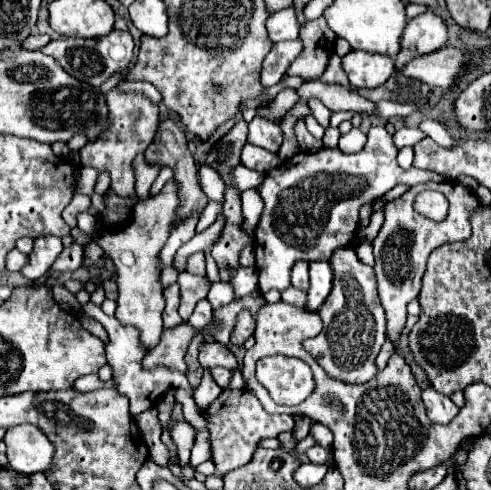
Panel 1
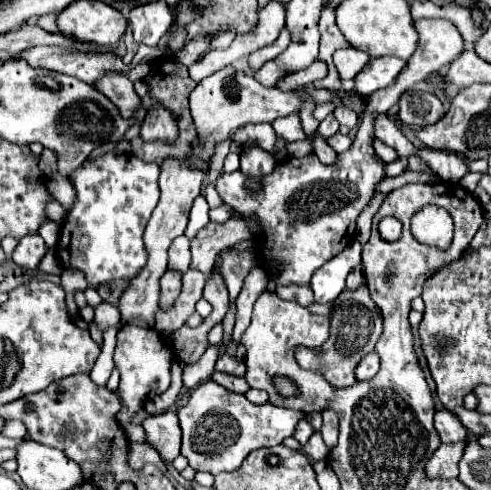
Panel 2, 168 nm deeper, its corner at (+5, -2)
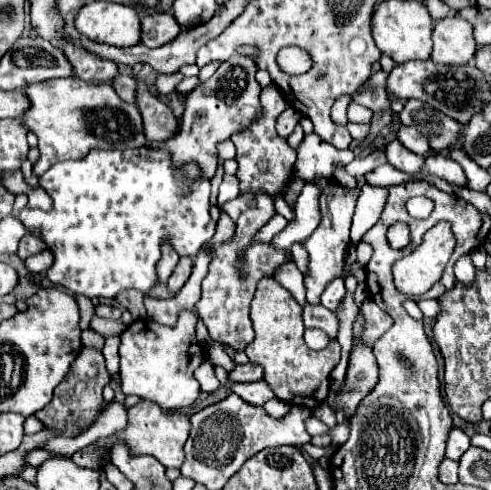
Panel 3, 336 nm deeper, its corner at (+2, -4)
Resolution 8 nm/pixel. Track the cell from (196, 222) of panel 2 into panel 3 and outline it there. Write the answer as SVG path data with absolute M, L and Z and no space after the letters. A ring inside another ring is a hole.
M135 148L135 150L93 150L89 152L85 158L81 160L65 160L61 164L55 164L53 168L49 168L41 178L39 178L39 186L51 196L53 200L53 208L49 212L43 210L31 210L31 208L23 208L19 214L19 220L23 222L25 230L41 230L41 240L47 244L47 248L53 254L53 266L47 270L47 278L51 280L53 286L63 286L65 290L69 290L71 296L87 296L87 298L115 298L121 290L129 290L135 288L143 294L147 294L155 284L157 284L157 270L155 270L155 248L161 248L161 244L169 244L179 256L189 256L195 258L195 254L199 252L199 248L209 242L215 234L215 222L209 216L209 196L211 196L211 184L207 178L201 176L201 170L197 168L195 162L187 164L187 168L173 168L171 164L171 156L165 150L159 148ZM189 176L193 186L187 188L185 184L181 184L181 178Z

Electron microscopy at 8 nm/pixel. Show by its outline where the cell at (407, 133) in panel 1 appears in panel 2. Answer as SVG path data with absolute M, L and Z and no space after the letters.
M374 140L374 150L376 150L376 154L378 154L378 158L380 158L382 162L386 162L386 164L398 158L398 152L396 152L394 148L390 148L390 146L386 146L386 144L384 144L384 142L380 142L380 140Z

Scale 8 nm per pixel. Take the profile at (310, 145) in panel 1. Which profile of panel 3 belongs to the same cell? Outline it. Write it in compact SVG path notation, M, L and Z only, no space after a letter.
M287 108L277 120L277 132L283 138L287 138L293 132L293 128L299 124L299 120L301 120L301 114L297 114L297 110L293 110L293 108Z

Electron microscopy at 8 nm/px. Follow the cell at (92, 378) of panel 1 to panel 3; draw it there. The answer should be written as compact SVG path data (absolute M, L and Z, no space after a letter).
M112 336L105 340L105 344L102 348L106 368L111 377L119 373L119 365L120 365L120 357L118 354L119 345L120 345L120 337Z

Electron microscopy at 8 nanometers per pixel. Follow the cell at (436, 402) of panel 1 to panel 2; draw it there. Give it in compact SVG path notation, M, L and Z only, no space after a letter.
M436 410L436 414L434 414L434 426L436 426L442 442L446 442L446 444L466 440L466 436L468 436L466 428L456 418L456 414L448 412L448 410Z

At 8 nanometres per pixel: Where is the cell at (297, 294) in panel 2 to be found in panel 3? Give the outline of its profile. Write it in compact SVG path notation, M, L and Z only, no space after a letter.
M307 304L303 308L303 320L305 320L305 328L321 328L329 334L329 338L337 340L337 332L339 332L339 318L335 312L323 308L323 306L311 306Z

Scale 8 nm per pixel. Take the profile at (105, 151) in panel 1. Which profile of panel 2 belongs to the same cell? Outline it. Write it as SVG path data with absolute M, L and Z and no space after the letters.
M106 74L96 82L96 88L118 106L122 118L130 122L130 126L136 124L134 112L140 106L140 96L136 94L132 82L124 74Z

